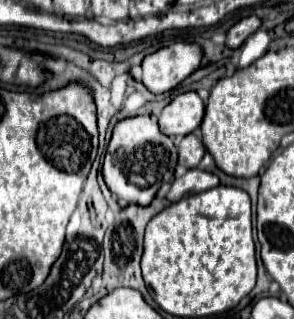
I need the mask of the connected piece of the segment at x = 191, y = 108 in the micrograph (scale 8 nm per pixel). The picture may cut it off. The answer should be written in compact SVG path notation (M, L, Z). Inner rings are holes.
M187 91L177 95L161 113L159 127L165 135L177 137L177 135L189 135L195 131L205 115L205 103L195 91Z

